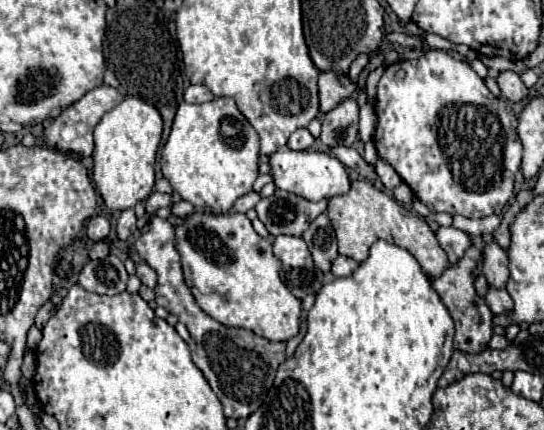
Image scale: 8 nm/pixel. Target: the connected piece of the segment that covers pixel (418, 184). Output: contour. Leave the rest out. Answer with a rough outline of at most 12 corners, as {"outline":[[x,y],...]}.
{"outline":[[469,63],[385,67],[375,135],[433,213],[513,197],[517,117]]}

